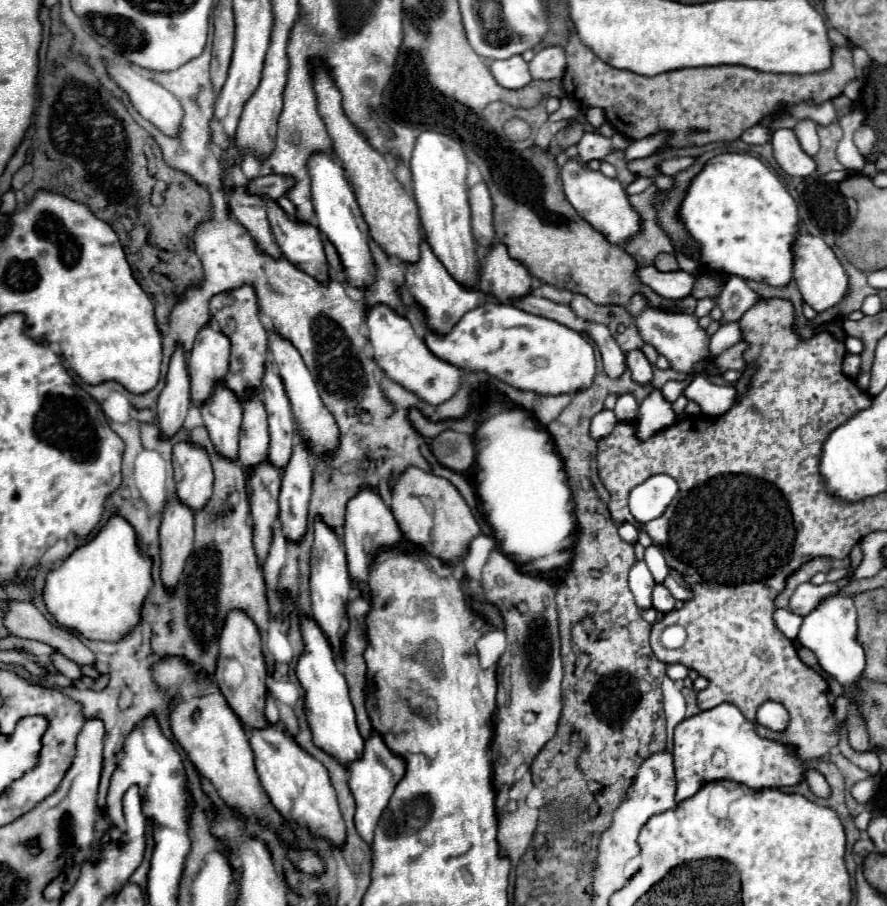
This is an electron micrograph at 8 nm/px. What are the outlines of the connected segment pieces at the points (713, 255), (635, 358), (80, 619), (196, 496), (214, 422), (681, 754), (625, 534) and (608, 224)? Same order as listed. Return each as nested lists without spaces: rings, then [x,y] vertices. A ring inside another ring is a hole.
[[[720,153],[690,181],[678,209],[690,237],[700,245],[700,263],[708,271],[738,275],[774,287],[792,279],[792,243],[798,231],[798,207],[780,177],[758,157]]]
[[[630,351],[626,355],[626,365],[632,373],[632,381],[636,381],[638,385],[650,385],[652,381],[652,365],[648,363],[648,359],[644,357],[642,351]]]
[[[112,517],[90,543],[78,547],[56,571],[48,573],[44,587],[44,601],[48,611],[56,617],[60,625],[68,629],[76,629],[88,639],[118,641],[140,621],[142,601],[152,587],[150,569],[152,569],[152,559],[140,553],[136,545],[134,529],[122,517]]]
[[[194,443],[174,445],[174,473],[176,497],[184,499],[192,511],[202,511],[204,503],[212,497],[212,465],[204,449]]]
[[[218,383],[212,397],[202,407],[204,425],[218,455],[238,459],[238,435],[242,423],[242,405],[232,391]]]
[[[722,703],[710,711],[702,711],[690,719],[684,719],[674,731],[674,769],[676,769],[676,801],[684,801],[698,793],[706,783],[730,779],[744,783],[752,789],[770,789],[796,785],[802,777],[804,765],[796,759],[790,747],[770,739],[762,739],[756,733],[756,725],[748,721],[738,707]],[[722,751],[726,763],[716,763],[714,753]]]
[[[622,523],[622,525],[618,527],[618,533],[620,533],[620,537],[622,537],[624,541],[628,541],[628,543],[634,543],[634,541],[638,539],[638,529],[636,529],[632,523]]]
[[[568,159],[562,165],[560,179],[562,179],[562,191],[570,201],[570,205],[576,209],[576,213],[584,221],[588,221],[596,231],[604,233],[604,237],[610,243],[616,245],[626,243],[630,237],[634,237],[640,231],[640,215],[632,209],[624,187],[616,179],[610,179],[600,171],[592,171],[574,159]]]

